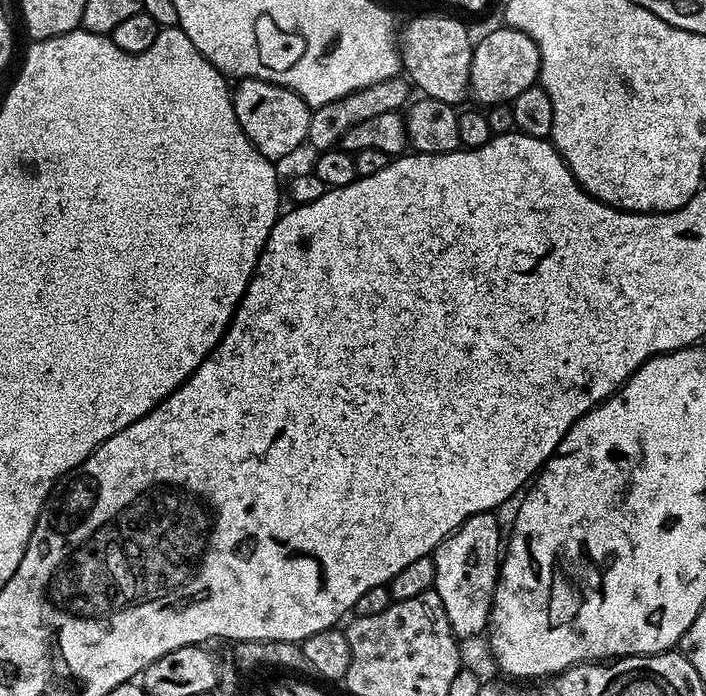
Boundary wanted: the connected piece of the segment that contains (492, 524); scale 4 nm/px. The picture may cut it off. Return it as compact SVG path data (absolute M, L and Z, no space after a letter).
M492 512L474 514L462 527L451 532L432 553L436 583L434 591L442 598L442 606L446 606L446 618L450 618L450 626L457 638L476 636L485 631L488 626L488 616L492 612L492 599L496 593L496 578L500 575L502 559L502 536L500 540L500 524Z

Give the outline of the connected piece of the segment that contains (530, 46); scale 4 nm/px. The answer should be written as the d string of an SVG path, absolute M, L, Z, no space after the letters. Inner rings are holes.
M499 26L493 32L475 41L470 62L471 99L476 99L480 106L507 104L522 90L533 87L537 83L536 76L540 71L540 48L526 34L507 26Z

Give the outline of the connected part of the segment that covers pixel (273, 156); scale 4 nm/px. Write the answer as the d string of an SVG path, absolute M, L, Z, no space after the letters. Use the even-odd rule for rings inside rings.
M241 79L240 84L231 89L234 114L238 118L238 126L250 138L250 142L268 160L280 162L299 144L303 145L308 138L312 109L294 90L271 84L265 80Z

